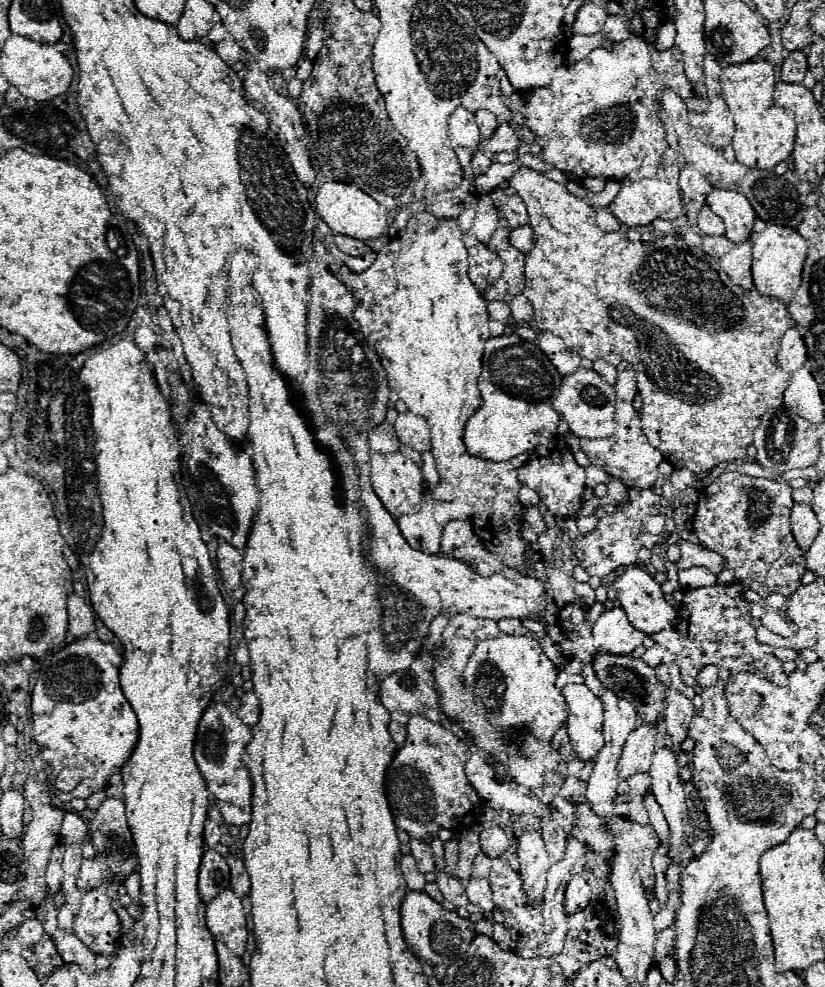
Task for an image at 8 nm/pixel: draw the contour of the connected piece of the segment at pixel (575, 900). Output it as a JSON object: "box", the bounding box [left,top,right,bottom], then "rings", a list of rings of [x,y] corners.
{"box":[563,874,589,914],"rings":[[[575,874],[569,884],[567,884],[567,894],[565,894],[565,900],[563,900],[563,910],[565,914],[573,914],[577,910],[583,910],[589,902],[589,884],[585,882],[583,876]]]}

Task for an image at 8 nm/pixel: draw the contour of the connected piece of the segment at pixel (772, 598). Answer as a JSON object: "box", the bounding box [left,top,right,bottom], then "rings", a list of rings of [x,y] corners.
{"box":[765,592,787,612],"rings":[[[771,592],[769,598],[765,600],[765,606],[767,606],[769,610],[773,610],[773,612],[781,612],[781,610],[785,608],[785,604],[787,604],[787,600],[785,600],[781,594],[775,594],[775,592]]]}

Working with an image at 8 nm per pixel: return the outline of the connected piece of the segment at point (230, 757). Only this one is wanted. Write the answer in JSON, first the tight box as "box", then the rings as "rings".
{"box":[193,700,253,824],"rings":[[[211,700],[205,704],[205,710],[201,710],[201,718],[195,726],[193,758],[197,762],[197,768],[201,770],[205,788],[213,798],[211,802],[219,808],[221,816],[229,824],[243,824],[251,820],[253,778],[249,768],[241,762],[241,754],[245,752],[245,746],[251,742],[251,738],[251,726],[245,724],[225,702]]]}

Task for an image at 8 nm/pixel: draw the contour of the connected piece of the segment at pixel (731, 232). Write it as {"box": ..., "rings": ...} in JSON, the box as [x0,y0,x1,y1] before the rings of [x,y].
{"box":[705,186,753,242],"rings":[[[711,186],[705,194],[705,206],[709,206],[725,224],[725,236],[731,242],[743,242],[749,236],[753,222],[753,208],[749,200],[725,186]]]}

